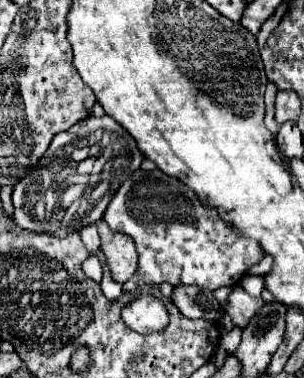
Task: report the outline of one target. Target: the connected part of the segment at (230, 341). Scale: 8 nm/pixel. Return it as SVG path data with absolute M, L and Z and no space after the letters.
M231 330L229 334L221 334L221 340L219 340L219 344L227 350L227 354L233 354L235 350L237 350L237 346L239 346L239 338L241 338L241 330Z

